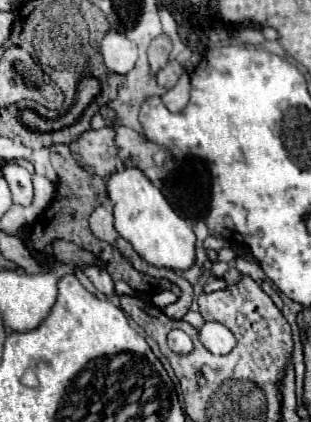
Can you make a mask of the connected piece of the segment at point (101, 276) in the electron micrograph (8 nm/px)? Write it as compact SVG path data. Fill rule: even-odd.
M85 266L85 268L81 268L83 272L85 272L85 276L93 282L93 286L99 290L99 292L103 292L105 296L109 296L109 294L113 294L115 290L113 290L113 280L111 280L111 276L103 270L101 272L101 268L97 268L97 266Z

